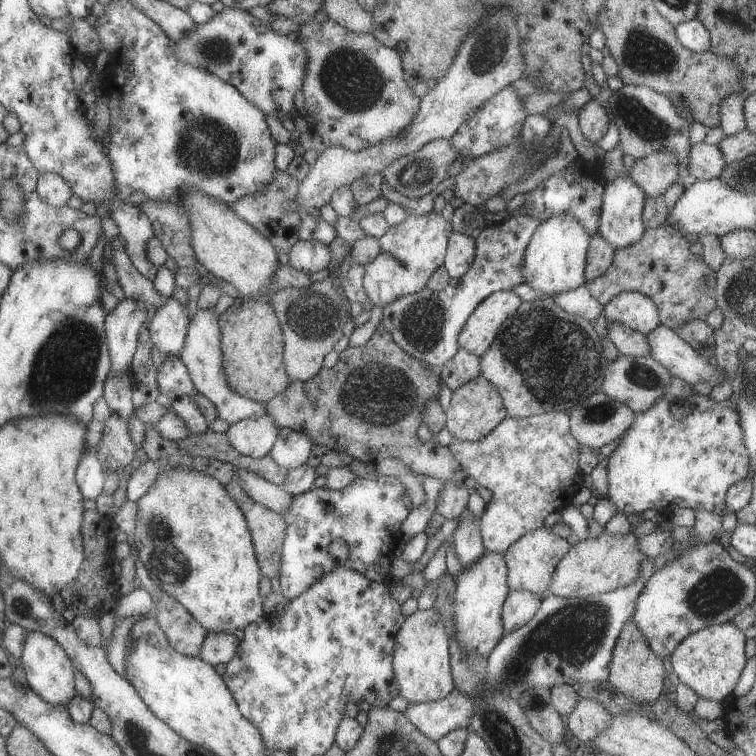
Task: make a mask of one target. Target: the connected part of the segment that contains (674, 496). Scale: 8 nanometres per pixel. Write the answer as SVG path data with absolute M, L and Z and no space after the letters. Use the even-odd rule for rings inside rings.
M673 377L671 384L663 390L659 398L648 410L638 412L637 418L617 444L617 448L607 458L607 493L605 497L619 514L635 515L646 510L655 510L669 518L677 508L690 508L692 511L705 510L723 517L727 513L723 498L729 486L746 479L749 458L744 446L743 432L739 418L731 401L715 402L711 396L702 397L691 390L692 386ZM675 400L687 401L689 413L676 420L669 408Z

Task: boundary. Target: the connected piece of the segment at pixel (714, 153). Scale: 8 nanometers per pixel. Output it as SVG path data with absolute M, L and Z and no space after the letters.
M698 143L689 148L689 175L696 180L718 178L725 170L725 158L719 146Z

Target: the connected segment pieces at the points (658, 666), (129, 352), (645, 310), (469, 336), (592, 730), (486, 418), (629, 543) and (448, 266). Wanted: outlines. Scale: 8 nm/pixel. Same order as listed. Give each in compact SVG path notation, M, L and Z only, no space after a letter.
M629 618L625 622L625 626L615 642L606 682L609 684L609 688L615 690L617 694L625 694L627 698L637 704L649 704L657 701L659 696L664 693L663 679L667 673L663 668L662 660L649 650L643 634L637 630L637 626L634 626L631 620L632 618Z
M125 297L104 317L111 371L128 372L145 316L146 308L141 302Z
M621 292L613 296L608 304L603 305L606 322L617 322L647 335L660 323L655 304L639 292Z
M499 290L483 298L459 330L459 348L480 358L499 333L505 318L513 314L521 302L511 290Z
M579 698L579 703L575 704L575 708L566 716L567 728L577 740L581 741L585 749L601 730L605 730L611 716L603 706L593 700Z
M479 375L451 394L449 407L445 411L445 428L457 441L477 441L484 438L499 422L506 418L505 408L497 388Z
M630 531L621 536L606 533L598 537L580 540L571 546L565 556L557 562L546 594L555 597L583 598L593 594L602 594L631 584L639 574L639 564L645 556L637 548L637 537Z
M449 234L443 266L450 278L460 278L469 269L475 255L474 245L474 239L465 234Z

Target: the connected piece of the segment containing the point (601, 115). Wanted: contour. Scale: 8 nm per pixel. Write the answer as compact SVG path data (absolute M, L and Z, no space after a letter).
M590 99L580 107L578 119L583 137L593 144L597 143L607 132L611 121L609 113L595 99Z

